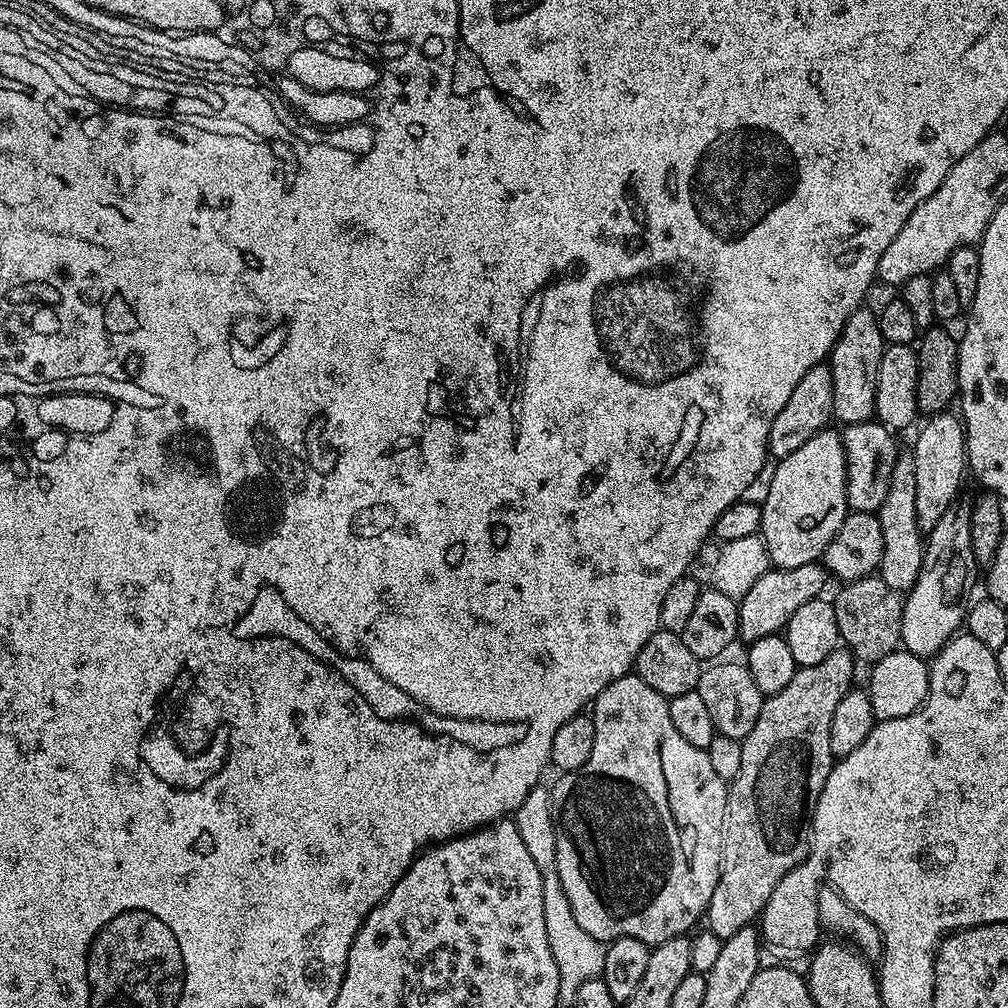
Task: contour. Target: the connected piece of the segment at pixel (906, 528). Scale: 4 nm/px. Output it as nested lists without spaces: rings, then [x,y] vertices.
[[[904,450],[896,459],[890,478],[890,490],[878,513],[884,543],[878,575],[886,582],[886,586],[901,594],[907,594],[914,586],[924,562],[926,540],[922,535],[922,525],[918,522],[917,495],[918,481],[914,479],[914,458],[911,451]]]

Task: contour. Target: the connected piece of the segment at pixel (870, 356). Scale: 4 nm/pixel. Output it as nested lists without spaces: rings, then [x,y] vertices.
[[[861,306],[844,324],[842,334],[830,353],[830,367],[834,382],[832,414],[841,425],[857,424],[873,419],[876,414],[876,391],[878,390],[878,366],[882,366],[885,350],[882,330],[875,311]]]

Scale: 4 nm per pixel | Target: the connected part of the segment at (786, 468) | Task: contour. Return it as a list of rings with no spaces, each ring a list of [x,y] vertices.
[[[832,431],[814,434],[806,446],[798,446],[794,454],[775,461],[776,469],[772,472],[768,493],[762,499],[759,530],[768,546],[768,559],[775,567],[793,568],[817,563],[848,517],[848,463],[844,438],[839,431]]]

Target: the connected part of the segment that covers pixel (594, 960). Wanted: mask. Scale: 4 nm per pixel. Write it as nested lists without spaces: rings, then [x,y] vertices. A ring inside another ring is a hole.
[[[543,783],[536,784],[530,794],[526,794],[526,802],[518,806],[514,814],[518,832],[522,834],[522,842],[526,842],[526,850],[530,850],[530,858],[534,858],[534,866],[544,879],[542,908],[546,910],[546,936],[550,938],[550,952],[554,954],[554,962],[558,962],[560,975],[560,1004],[572,1006],[576,1003],[578,986],[582,982],[597,979],[603,973],[606,962],[606,948],[578,926],[574,910],[562,888],[558,878],[558,854],[556,853],[556,817],[552,806],[551,791]]]

